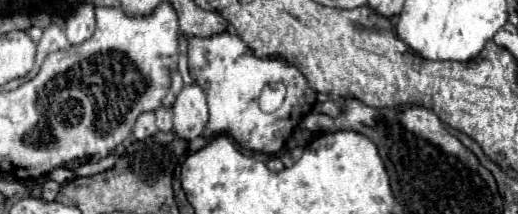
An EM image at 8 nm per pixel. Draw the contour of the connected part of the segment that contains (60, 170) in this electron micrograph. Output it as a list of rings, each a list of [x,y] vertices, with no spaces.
[[[58,167],[48,174],[48,177],[59,184],[71,181],[75,178],[75,174],[72,170],[65,167]]]

